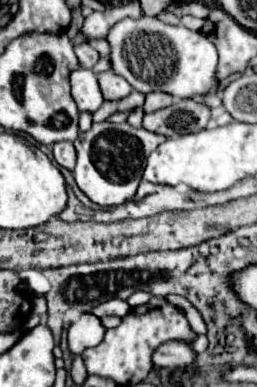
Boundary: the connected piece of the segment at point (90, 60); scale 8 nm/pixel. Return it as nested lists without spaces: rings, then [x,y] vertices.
[[[79,44],[75,46],[75,54],[79,58],[79,64],[85,68],[93,68],[99,62],[99,52],[93,50],[89,44]]]

